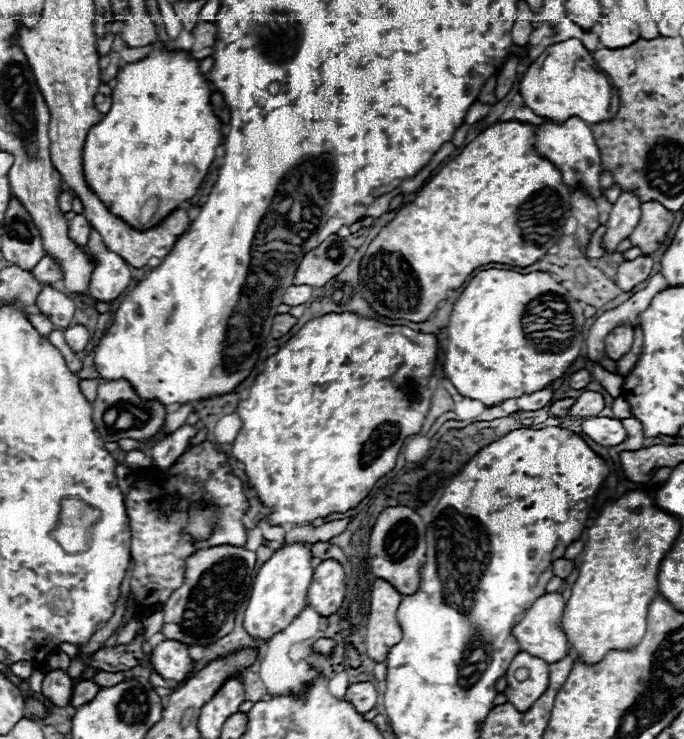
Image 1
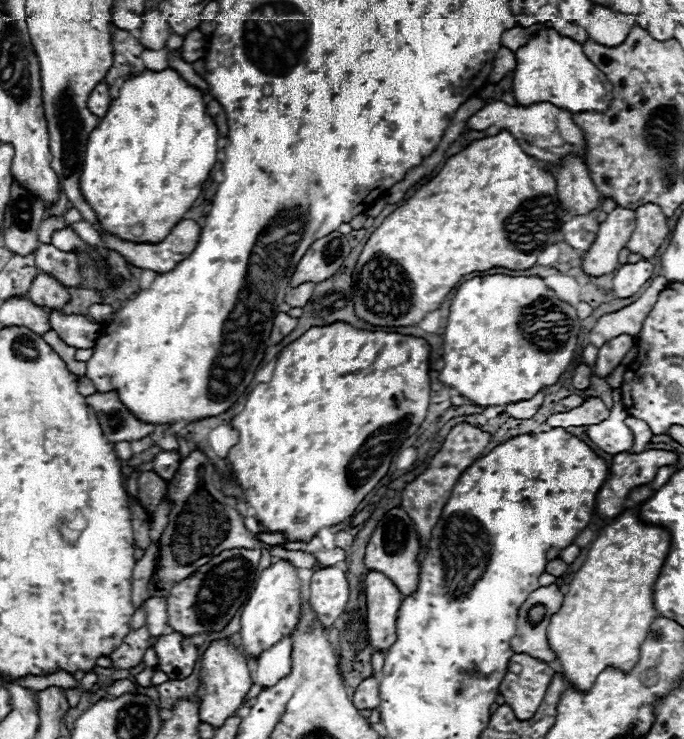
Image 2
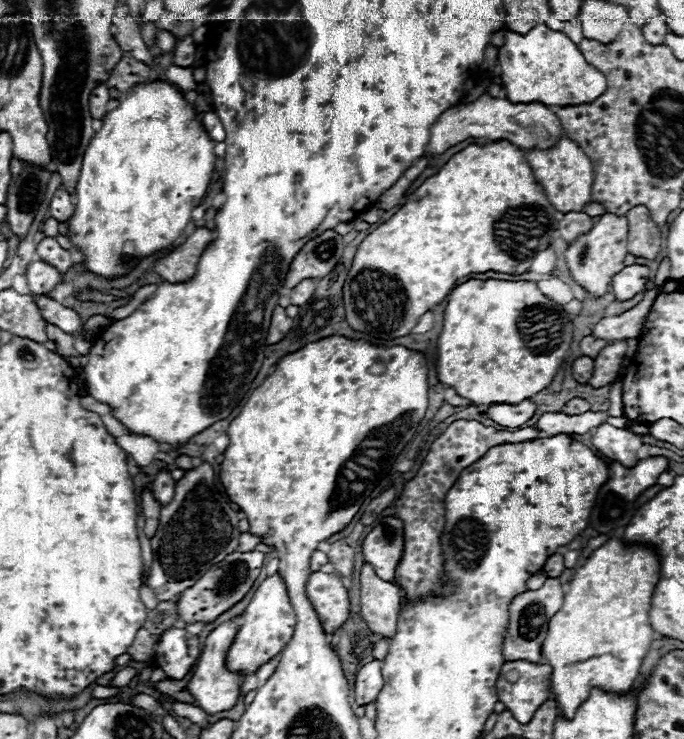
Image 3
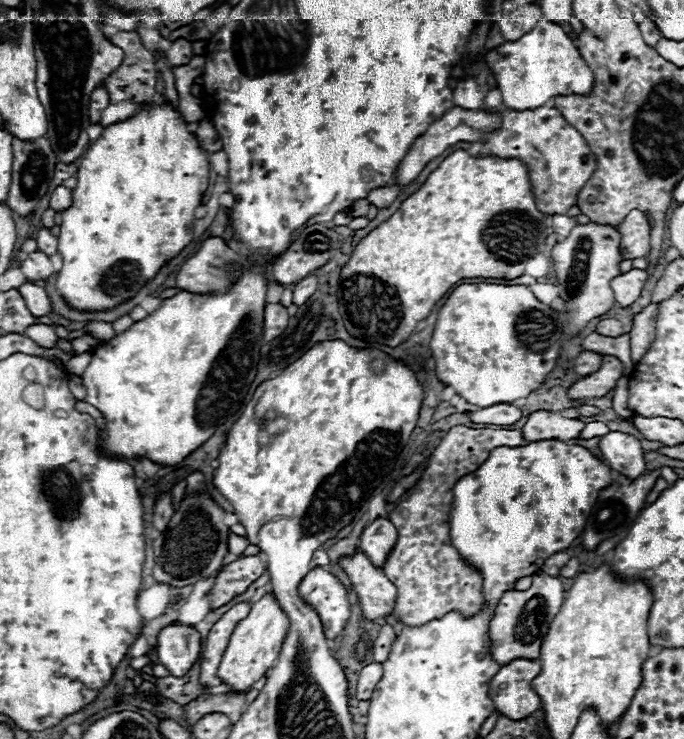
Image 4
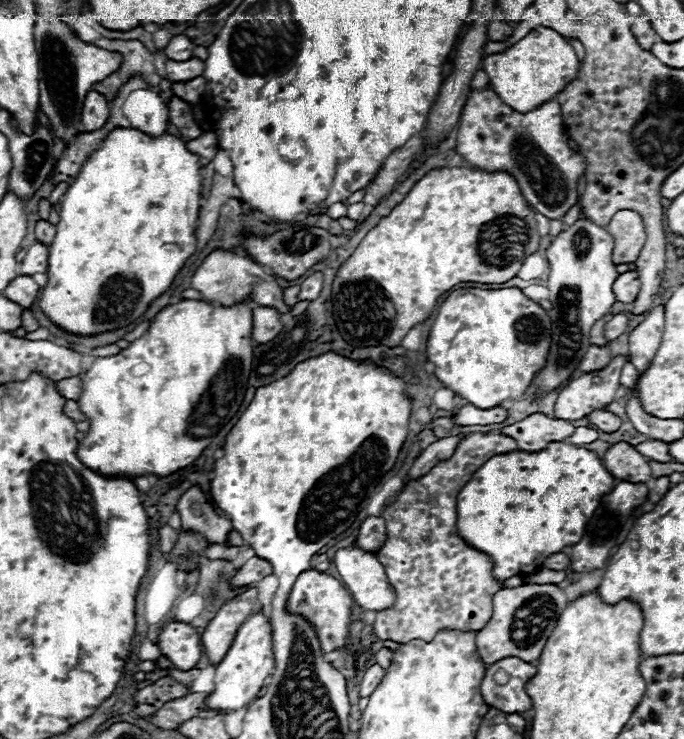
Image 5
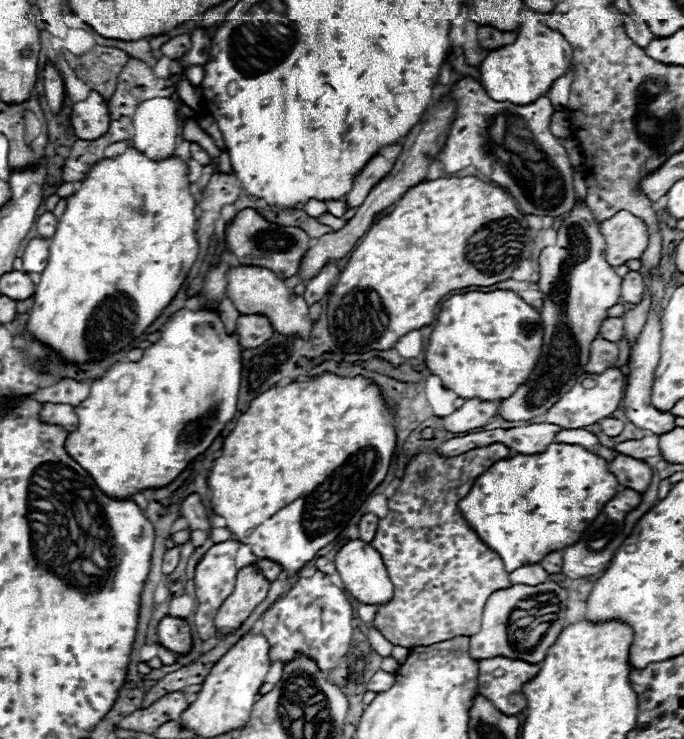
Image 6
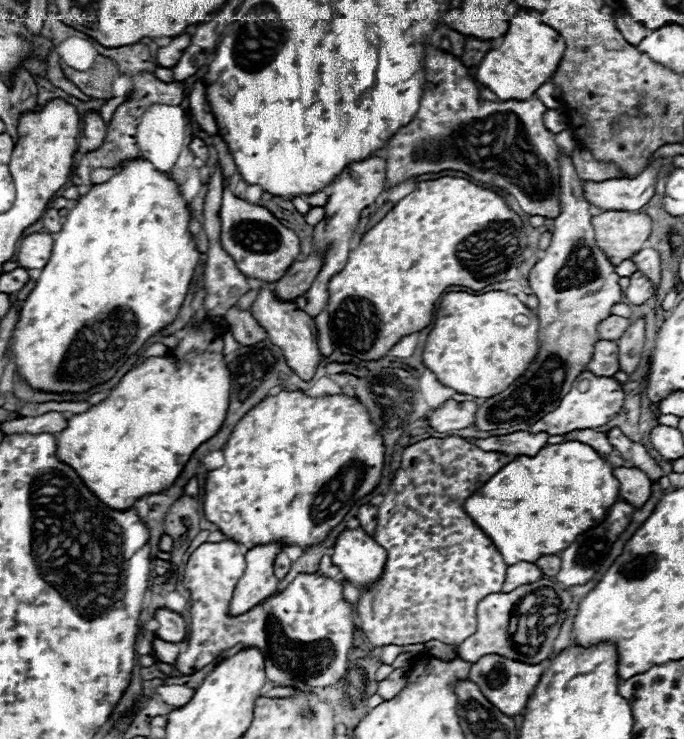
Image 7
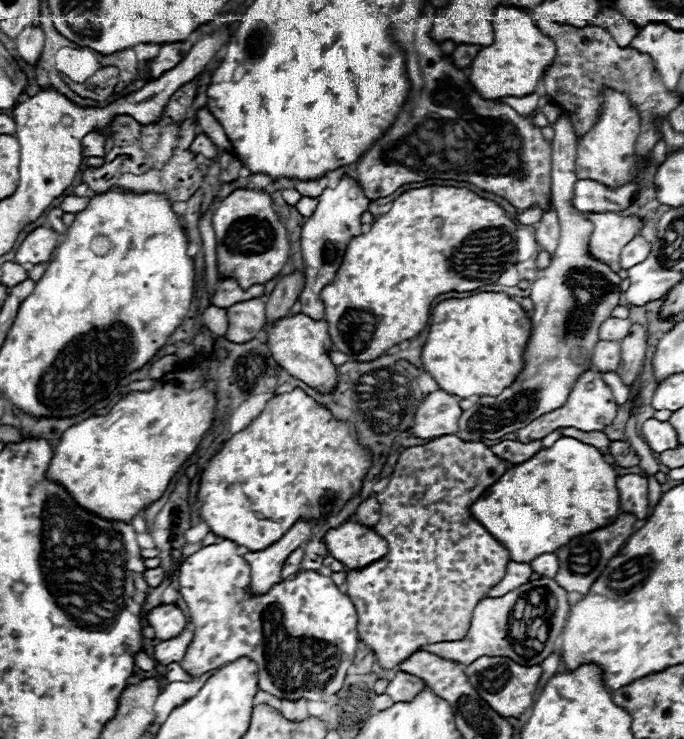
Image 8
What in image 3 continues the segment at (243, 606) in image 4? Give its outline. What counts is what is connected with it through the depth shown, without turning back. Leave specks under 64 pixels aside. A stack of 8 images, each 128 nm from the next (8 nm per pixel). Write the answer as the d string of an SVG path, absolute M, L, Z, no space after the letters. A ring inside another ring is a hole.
M242 616L220 624L218 628L214 628L214 630L208 634L208 638L206 638L206 642L204 642L204 648L202 648L202 654L200 654L200 658L198 658L196 670L194 670L194 676L192 676L190 684L188 684L188 688L190 688L192 696L194 696L194 700L196 700L208 714L214 714L214 712L220 712L220 710L230 710L230 708L236 704L236 700L238 700L238 688L240 688L240 686L238 686L238 674L226 670L224 660L226 660L226 652L228 652L232 640L234 640L234 636L236 636L236 632L238 632L238 628L240 628L240 622L242 622Z

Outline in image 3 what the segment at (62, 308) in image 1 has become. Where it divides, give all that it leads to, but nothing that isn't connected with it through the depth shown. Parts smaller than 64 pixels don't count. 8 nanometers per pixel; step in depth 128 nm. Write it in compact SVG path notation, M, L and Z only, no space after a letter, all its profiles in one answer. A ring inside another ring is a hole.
M42 260L30 262L30 266L26 268L26 278L32 294L46 294L56 284L60 284L60 272Z

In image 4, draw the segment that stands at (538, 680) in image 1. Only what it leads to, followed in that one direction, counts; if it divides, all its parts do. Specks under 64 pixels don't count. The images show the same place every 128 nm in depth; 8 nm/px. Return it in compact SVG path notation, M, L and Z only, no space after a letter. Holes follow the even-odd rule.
M516 658L514 662L508 662L500 666L498 674L490 680L490 698L494 702L494 708L512 718L528 718L534 710L540 708L540 698L532 690L530 682L540 674L540 660L524 660Z

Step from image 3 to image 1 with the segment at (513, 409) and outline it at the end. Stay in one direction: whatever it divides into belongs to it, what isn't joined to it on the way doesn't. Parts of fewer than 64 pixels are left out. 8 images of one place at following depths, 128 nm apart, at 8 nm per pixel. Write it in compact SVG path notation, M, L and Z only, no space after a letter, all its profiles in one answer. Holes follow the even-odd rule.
M544 388L544 390L538 390L530 396L522 396L516 400L518 404L518 410L524 410L524 412L534 412L534 410L540 410L544 406L548 406L552 400L552 390L550 388Z

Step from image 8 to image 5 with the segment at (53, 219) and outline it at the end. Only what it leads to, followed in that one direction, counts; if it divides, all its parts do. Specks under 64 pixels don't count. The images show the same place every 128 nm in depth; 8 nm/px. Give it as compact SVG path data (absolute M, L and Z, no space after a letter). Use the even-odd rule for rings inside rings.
M38 220L34 230L36 230L36 240L50 246L50 242L54 240L54 234L56 234L56 226L50 224L48 220Z

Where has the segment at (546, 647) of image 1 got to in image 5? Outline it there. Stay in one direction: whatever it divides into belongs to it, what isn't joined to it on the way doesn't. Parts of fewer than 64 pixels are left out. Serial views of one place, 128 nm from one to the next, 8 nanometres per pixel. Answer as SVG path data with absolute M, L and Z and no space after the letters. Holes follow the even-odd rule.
M522 584L516 588L502 588L492 598L492 618L476 632L478 654L484 664L494 664L508 656L518 656L526 662L536 662L544 650L546 640L566 608L568 600L556 584Z

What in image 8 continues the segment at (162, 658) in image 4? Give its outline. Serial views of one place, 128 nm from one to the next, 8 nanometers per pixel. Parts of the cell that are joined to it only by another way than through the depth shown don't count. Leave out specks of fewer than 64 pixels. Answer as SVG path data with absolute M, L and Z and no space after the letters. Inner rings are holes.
M160 604L160 606L152 608L146 614L146 620L154 628L158 640L174 638L186 628L186 616L174 604Z

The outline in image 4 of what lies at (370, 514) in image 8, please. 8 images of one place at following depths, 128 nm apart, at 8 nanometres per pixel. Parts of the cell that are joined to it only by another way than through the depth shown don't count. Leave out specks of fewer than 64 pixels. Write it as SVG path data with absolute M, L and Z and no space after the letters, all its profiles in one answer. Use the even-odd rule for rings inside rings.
M376 518L360 534L360 550L372 560L374 566L382 568L386 556L396 544L396 538L398 534L392 522L388 518Z

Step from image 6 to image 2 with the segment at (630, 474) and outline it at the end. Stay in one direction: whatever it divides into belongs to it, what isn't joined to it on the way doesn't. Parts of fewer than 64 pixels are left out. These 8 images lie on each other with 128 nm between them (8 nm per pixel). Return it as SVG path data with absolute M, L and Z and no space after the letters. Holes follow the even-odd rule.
M616 392L616 400L610 412L610 418L588 426L588 438L604 452L608 454L620 454L620 452L630 452L634 446L634 434L632 430L624 424L626 410L622 404L620 392Z

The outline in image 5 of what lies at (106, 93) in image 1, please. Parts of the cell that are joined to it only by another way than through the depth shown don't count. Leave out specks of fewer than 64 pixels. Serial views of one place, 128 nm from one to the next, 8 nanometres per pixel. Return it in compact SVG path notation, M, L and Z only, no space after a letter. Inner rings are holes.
M90 90L84 98L84 106L82 106L82 132L94 132L100 130L106 122L108 122L108 114L110 114L110 106L108 100L96 92Z

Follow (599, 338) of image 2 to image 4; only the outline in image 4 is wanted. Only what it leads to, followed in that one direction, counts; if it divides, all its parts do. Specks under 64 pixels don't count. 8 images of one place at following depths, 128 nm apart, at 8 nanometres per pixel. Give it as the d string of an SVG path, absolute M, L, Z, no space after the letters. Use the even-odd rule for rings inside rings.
M606 318L606 320L600 320L600 324L596 326L596 332L602 334L602 336L610 336L610 338L616 338L622 334L622 324L614 318Z

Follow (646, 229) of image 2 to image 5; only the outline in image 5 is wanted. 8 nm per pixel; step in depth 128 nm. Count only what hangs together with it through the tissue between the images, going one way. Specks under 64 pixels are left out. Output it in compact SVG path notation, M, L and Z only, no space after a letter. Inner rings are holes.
M620 210L612 216L606 230L614 238L614 264L628 264L640 256L646 244L646 230L638 212Z

